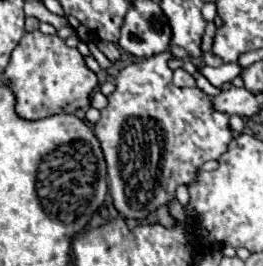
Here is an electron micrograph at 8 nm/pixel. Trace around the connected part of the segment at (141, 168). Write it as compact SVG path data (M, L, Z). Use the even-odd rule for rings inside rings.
M159 53L137 63L127 65L116 78L116 89L109 95L109 105L101 111L101 119L93 125L93 131L105 153L109 171L109 193L115 209L125 219L147 219L151 211L167 205L175 199L175 189L179 185L195 183L201 165L209 159L219 159L233 131L229 127L229 115L215 111L211 99L196 87L179 88L173 85L173 71L167 67L171 53Z

